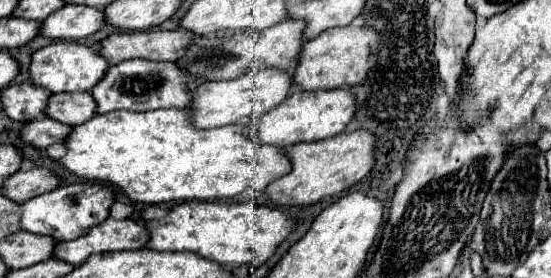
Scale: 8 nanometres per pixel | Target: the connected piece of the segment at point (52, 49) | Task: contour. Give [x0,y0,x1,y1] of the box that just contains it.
[29,43,107,93]

